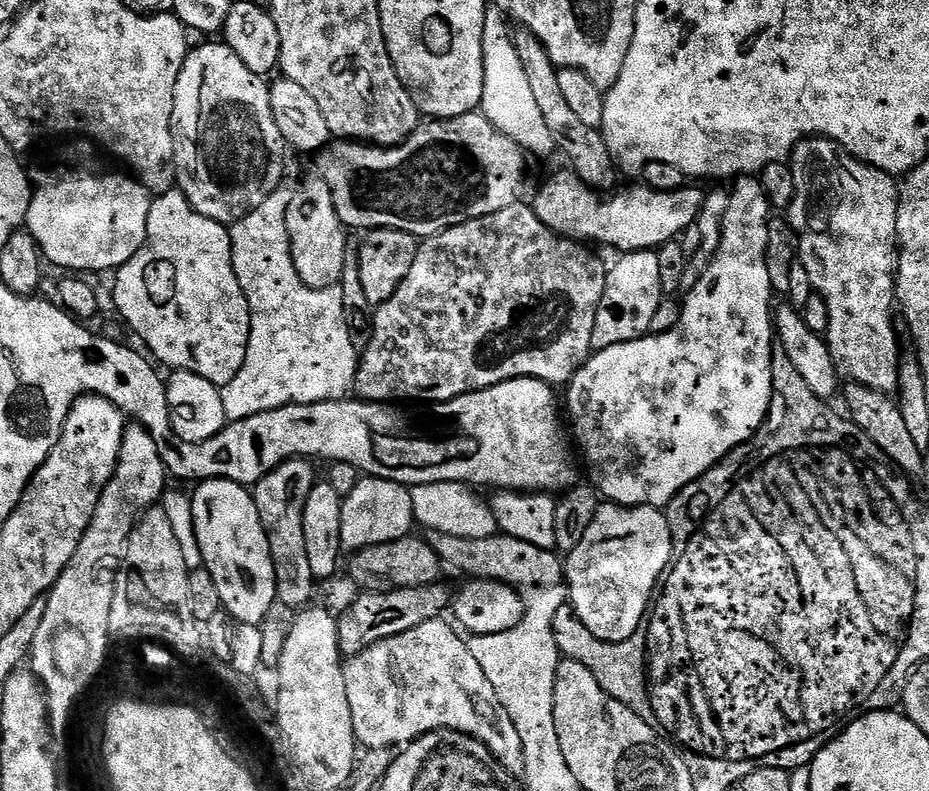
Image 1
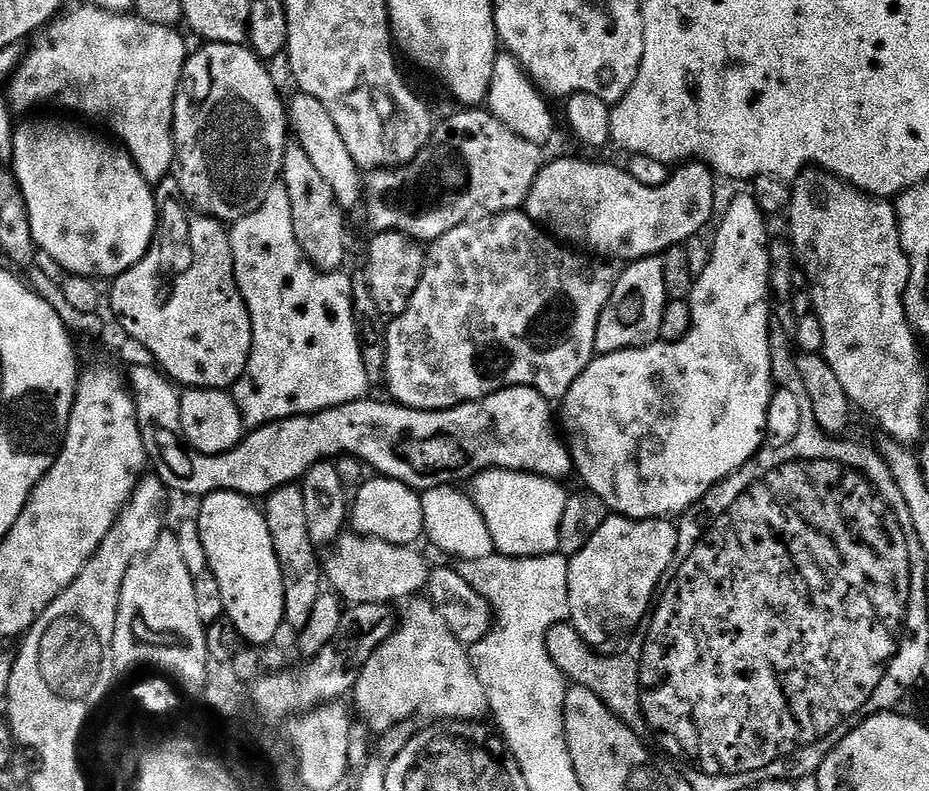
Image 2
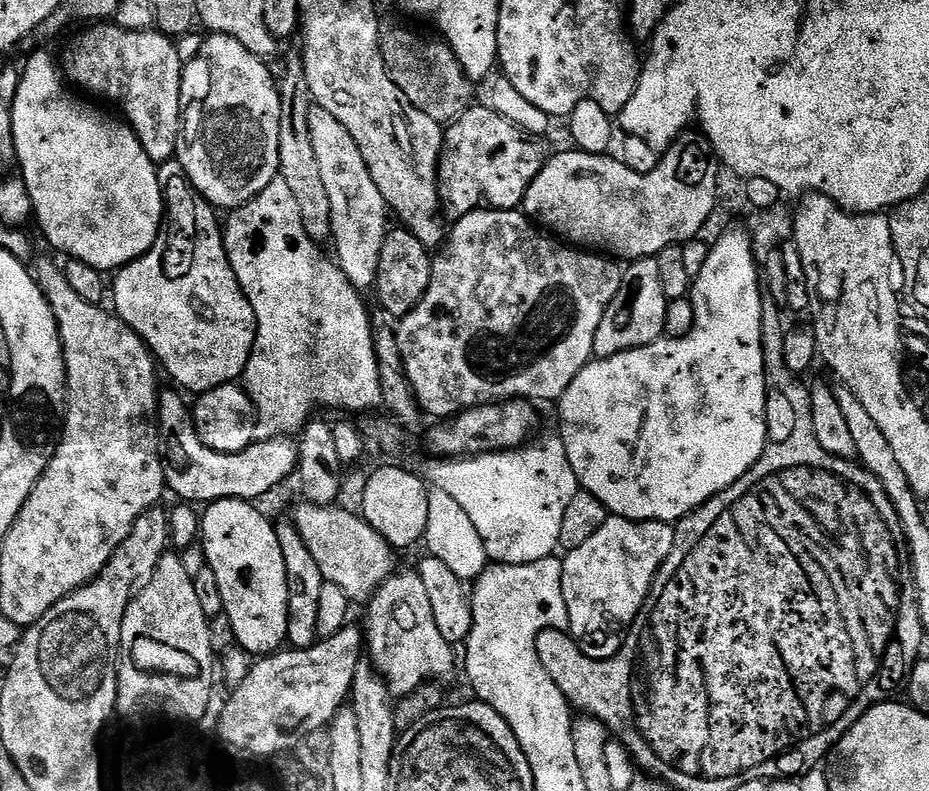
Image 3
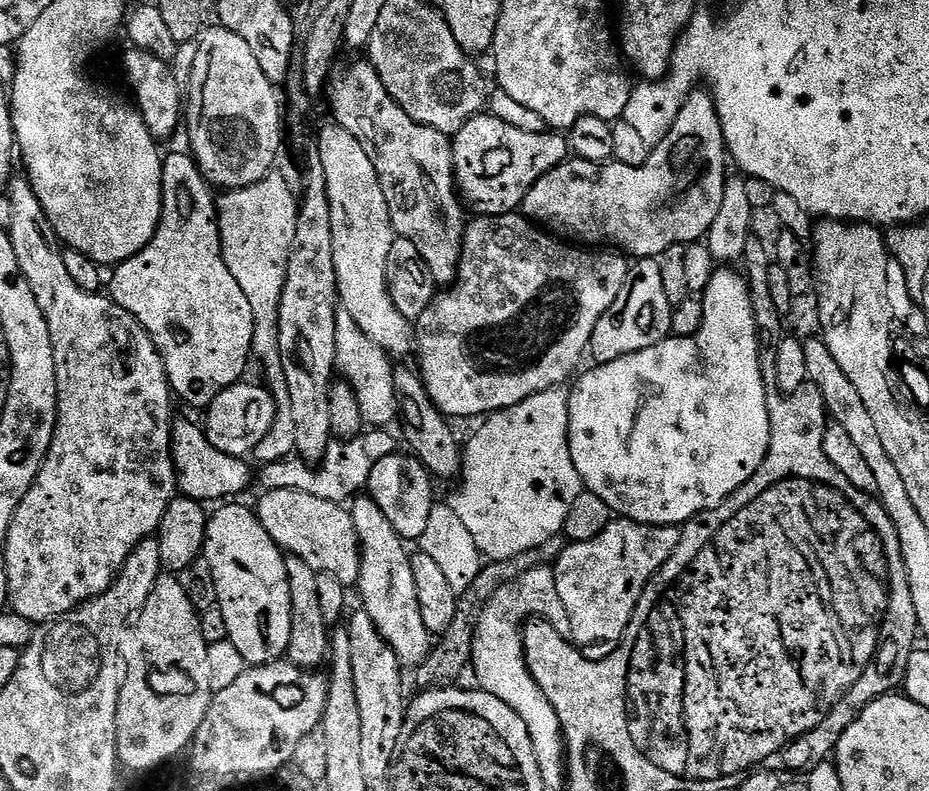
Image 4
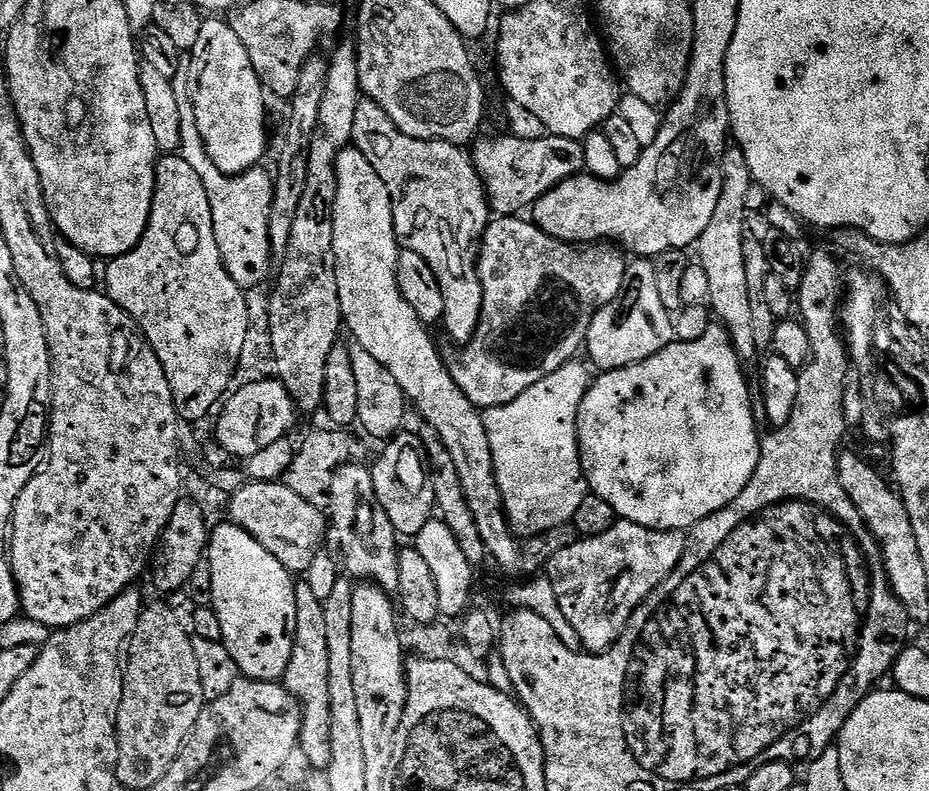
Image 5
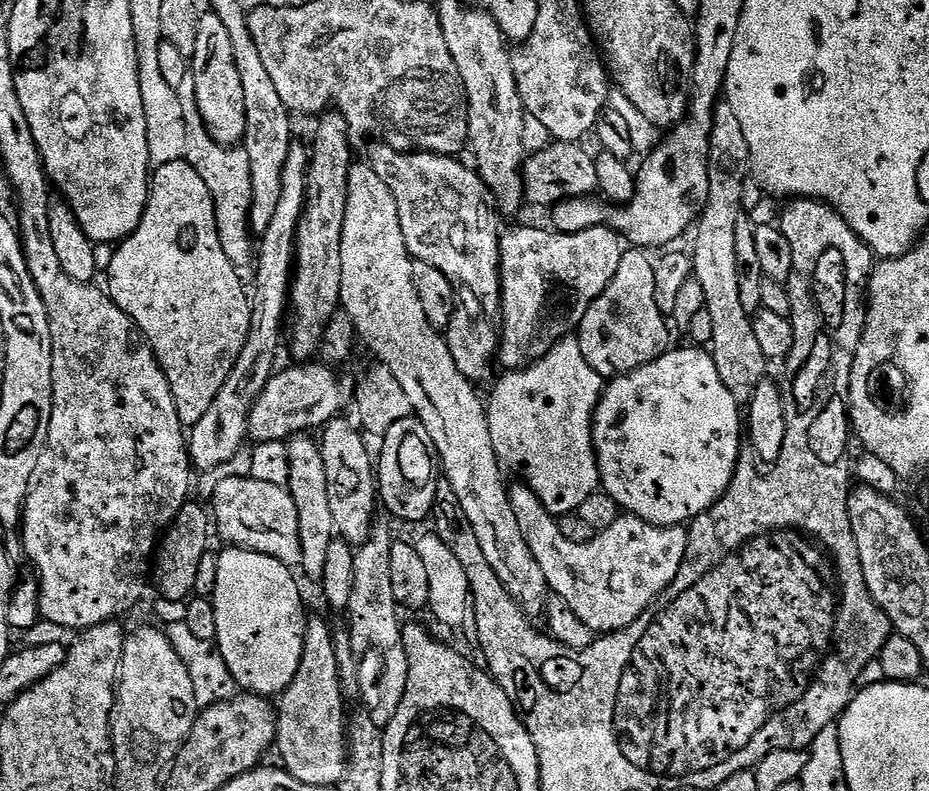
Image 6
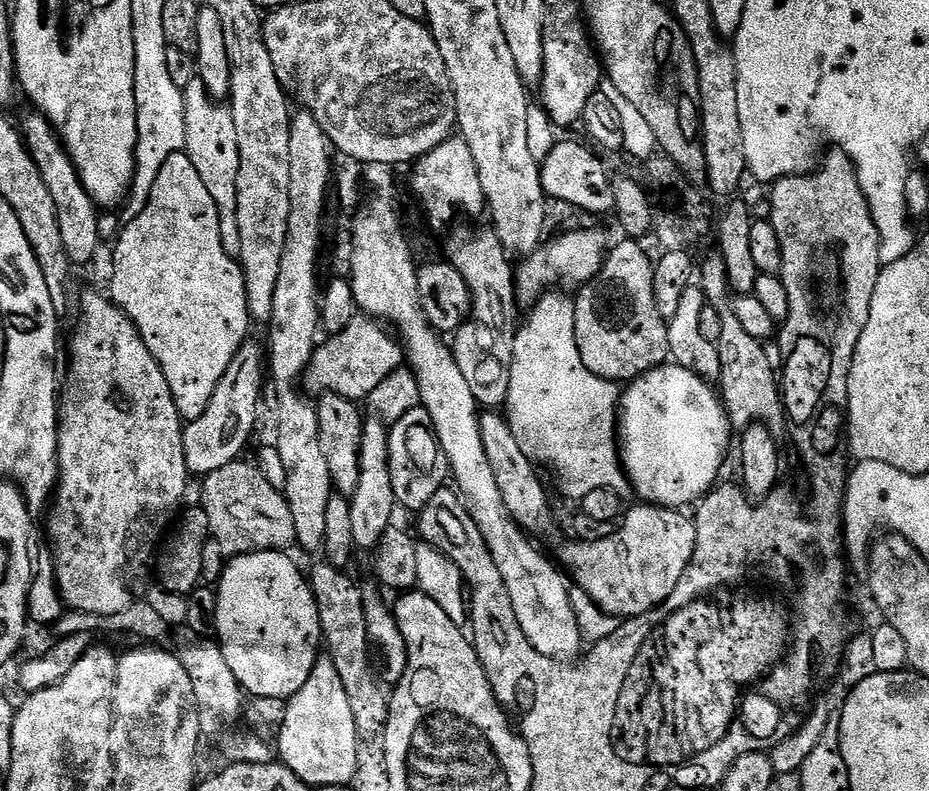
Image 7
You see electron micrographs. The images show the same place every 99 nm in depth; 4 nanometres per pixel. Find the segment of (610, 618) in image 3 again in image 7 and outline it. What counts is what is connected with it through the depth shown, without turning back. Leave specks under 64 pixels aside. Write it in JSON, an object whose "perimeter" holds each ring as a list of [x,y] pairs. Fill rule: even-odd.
{"perimeter":[[[496,410],[481,411],[480,429],[482,446],[486,449],[486,462],[490,462],[494,482],[498,482],[502,502],[506,502],[506,510],[512,516],[513,522],[533,537],[550,535],[556,528],[556,520],[552,517],[552,504],[548,501],[548,492],[536,473],[537,465],[525,454],[522,446],[518,446],[518,438],[514,438],[514,432],[510,430],[507,419]],[[640,502],[637,505],[637,508],[632,508],[629,512],[627,509],[623,513],[618,527],[608,538],[596,542],[573,542],[560,552],[564,559],[563,567],[574,581],[575,587],[590,594],[593,602],[606,614],[617,618],[641,616],[670,598],[686,566],[690,566],[696,545],[696,522],[691,515],[674,508],[658,508],[654,504]]]}

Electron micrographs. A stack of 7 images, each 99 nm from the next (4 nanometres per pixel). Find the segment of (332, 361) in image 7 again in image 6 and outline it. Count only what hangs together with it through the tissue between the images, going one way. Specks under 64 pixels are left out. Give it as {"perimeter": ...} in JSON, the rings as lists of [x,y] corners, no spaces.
{"perimeter":[[[300,362],[297,363],[295,366],[296,368],[284,368],[281,367],[279,371],[277,371],[272,377],[266,382],[266,386],[262,390],[262,394],[259,398],[254,402],[254,406],[250,410],[250,418],[248,419],[248,434],[249,437],[253,441],[255,441],[256,444],[265,444],[266,442],[274,442],[275,440],[283,440],[287,441],[289,437],[291,437],[293,434],[302,434],[305,433],[307,430],[312,430],[308,428],[316,428],[315,430],[323,429],[325,424],[329,424],[332,420],[337,419],[341,415],[340,412],[343,410],[344,407],[351,405],[354,400],[354,388],[353,385],[348,385],[346,381],[339,380],[338,377],[336,377],[337,369],[335,367],[329,366],[323,362]]]}

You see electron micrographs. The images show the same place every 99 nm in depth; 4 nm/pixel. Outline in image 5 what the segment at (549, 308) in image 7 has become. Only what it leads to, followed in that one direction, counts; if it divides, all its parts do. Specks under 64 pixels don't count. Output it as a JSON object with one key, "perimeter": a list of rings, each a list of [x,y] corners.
{"perimeter":[[[587,363],[564,364],[554,374],[546,374],[542,382],[534,382],[530,390],[522,390],[518,398],[502,406],[494,406],[483,413],[486,434],[490,438],[490,454],[494,458],[496,481],[502,490],[504,512],[508,516],[513,532],[517,537],[539,536],[554,527],[571,524],[582,506],[582,498],[590,493],[588,483],[580,461],[580,443],[578,442],[578,406],[590,383],[590,368]]]}

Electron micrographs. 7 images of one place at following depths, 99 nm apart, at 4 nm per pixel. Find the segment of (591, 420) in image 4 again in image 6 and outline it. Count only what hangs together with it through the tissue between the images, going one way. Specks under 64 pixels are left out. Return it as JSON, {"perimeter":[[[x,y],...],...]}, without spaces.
{"perimeter":[[[700,346],[687,347],[673,347],[665,352],[663,356],[651,360],[646,366],[628,372],[625,376],[615,377],[605,387],[596,407],[596,416],[592,420],[596,465],[600,471],[600,488],[610,498],[614,498],[614,502],[618,502],[618,506],[625,513],[642,518],[646,523],[659,528],[675,528],[687,525],[695,520],[697,516],[701,516],[707,508],[712,507],[727,492],[738,467],[736,459],[740,456],[740,436],[742,440],[741,401],[736,400],[734,394],[730,394],[730,390],[726,388],[726,382],[722,382],[722,377],[718,374],[718,366],[714,366],[711,351]]]}

